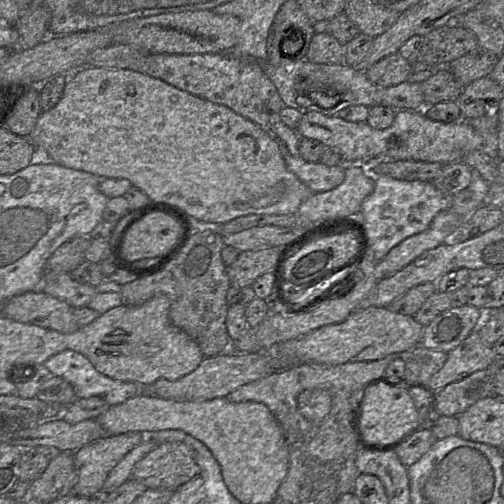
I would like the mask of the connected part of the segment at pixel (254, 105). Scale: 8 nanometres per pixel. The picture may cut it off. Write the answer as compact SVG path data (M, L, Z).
M230 53L172 55L149 54L142 59L138 72L158 78L180 90L224 105L235 113L252 121L278 144L287 168L294 173L312 193L325 192L344 182L346 164L327 166L319 162L308 162L299 152L300 137L285 125L280 111L285 106L275 85L256 61L244 60Z

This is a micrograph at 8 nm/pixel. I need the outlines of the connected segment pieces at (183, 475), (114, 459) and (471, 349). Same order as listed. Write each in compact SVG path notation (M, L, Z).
M168 442L158 445L133 467L130 479L142 483L147 489L176 490L200 474L200 467L194 452L182 442Z
M128 432L95 440L73 453L77 482L73 493L82 497L100 497L111 470L143 441L140 432Z
M477 329L447 354L443 367L425 383L433 391L488 368L497 357L492 345L482 339Z

